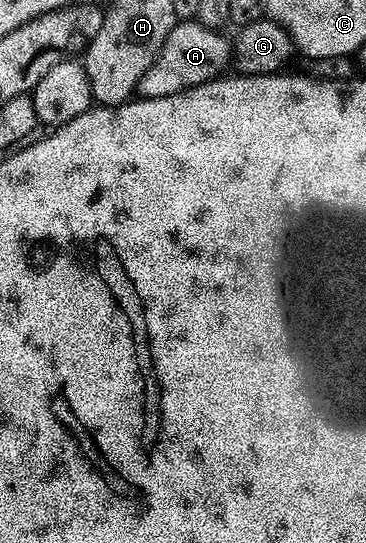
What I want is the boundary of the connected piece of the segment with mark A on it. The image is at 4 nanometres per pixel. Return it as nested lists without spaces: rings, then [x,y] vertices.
[[[182,20],[168,32],[158,58],[148,68],[138,85],[137,93],[143,98],[159,98],[202,86],[214,78],[223,77],[232,66],[232,42],[222,35],[221,29],[205,26],[197,20]]]

